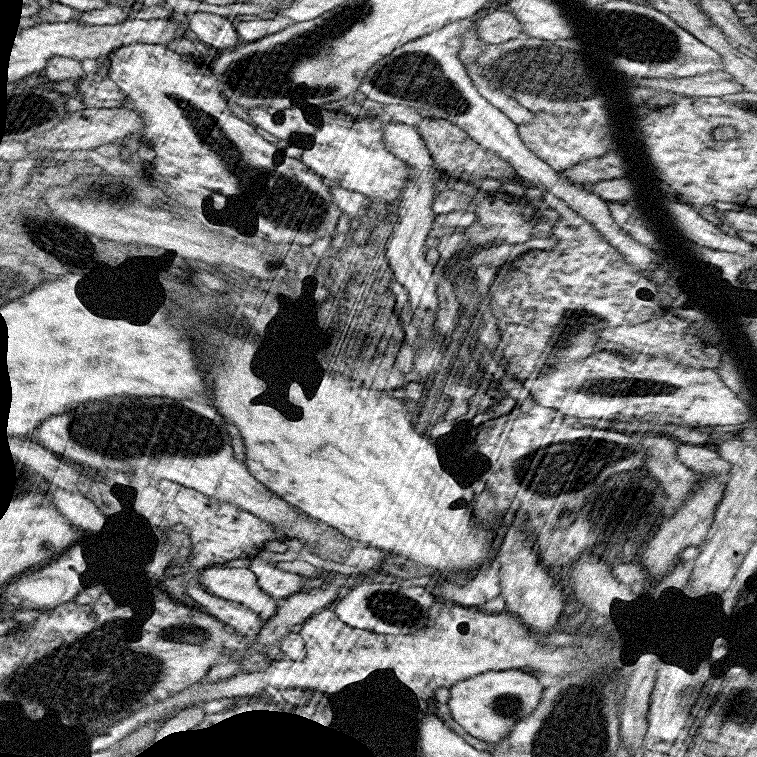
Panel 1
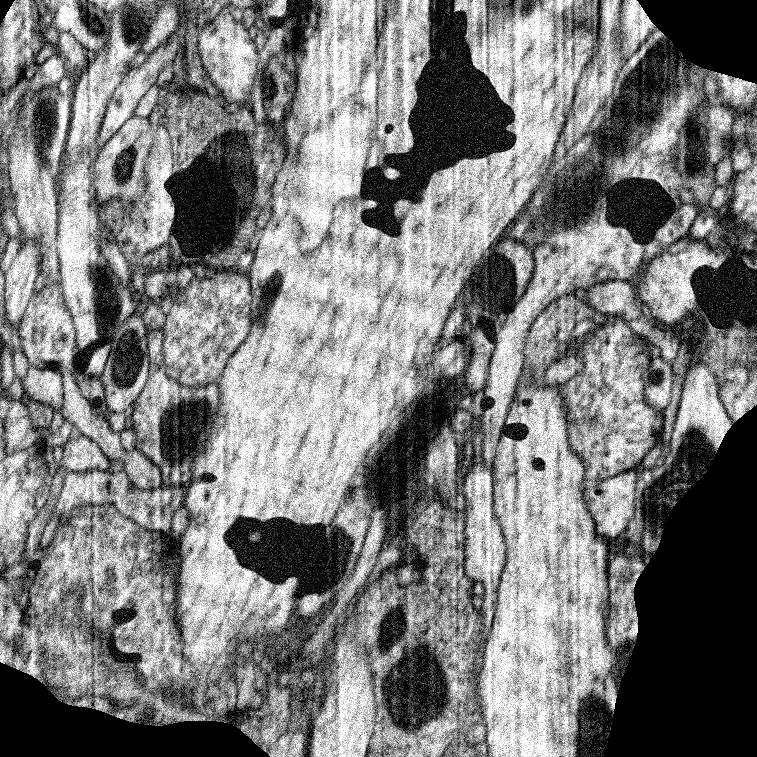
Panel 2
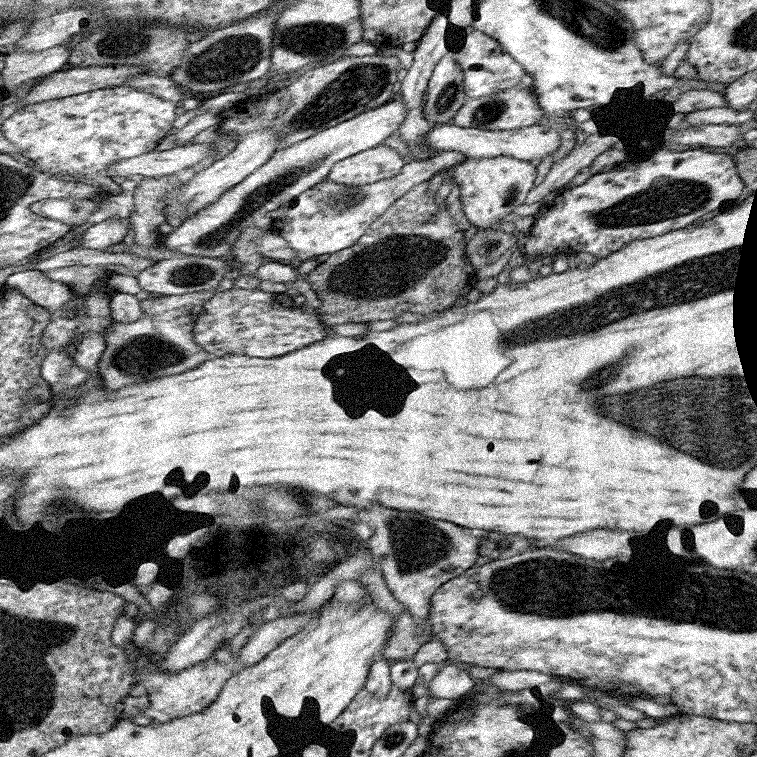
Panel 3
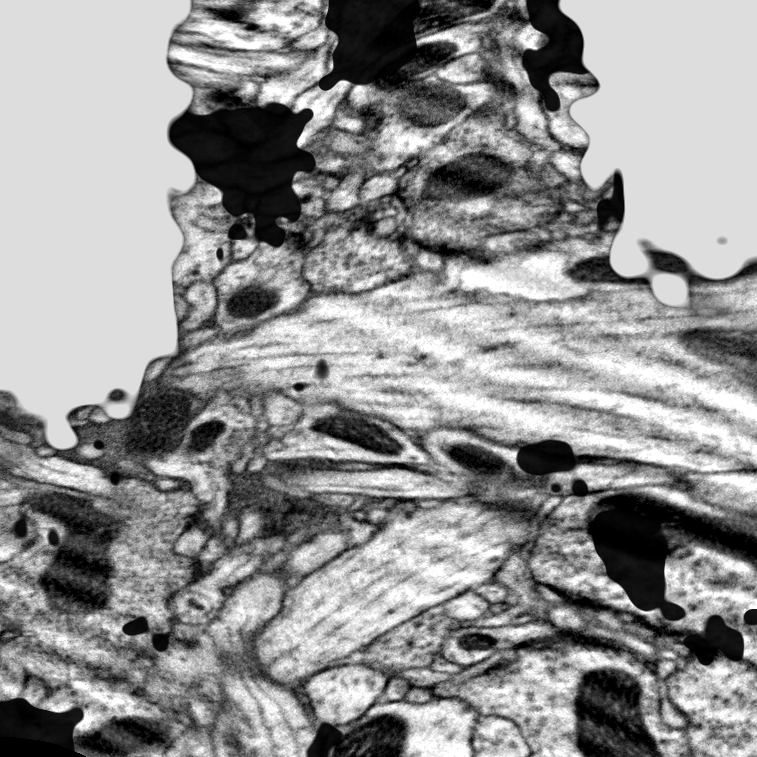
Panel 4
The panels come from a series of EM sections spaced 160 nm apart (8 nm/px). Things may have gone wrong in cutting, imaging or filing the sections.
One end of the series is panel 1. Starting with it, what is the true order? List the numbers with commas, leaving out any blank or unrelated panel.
1, 4, 3, 2

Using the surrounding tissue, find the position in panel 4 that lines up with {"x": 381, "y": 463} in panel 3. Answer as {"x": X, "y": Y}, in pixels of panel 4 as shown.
{"x": 452, "y": 407}

